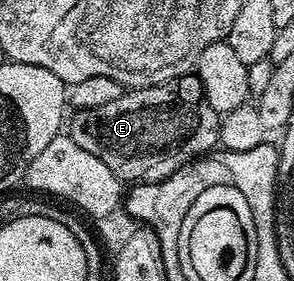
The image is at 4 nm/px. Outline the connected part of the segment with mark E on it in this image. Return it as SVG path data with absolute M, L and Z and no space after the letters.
M193 73L182 75L171 83L122 90L121 95L115 97L115 101L82 111L74 110L72 115L67 123L69 138L75 141L75 145L79 145L79 149L87 149L87 153L99 157L99 161L103 161L107 169L111 169L111 173L115 173L118 179L129 185L158 183L161 179L166 179L186 163L192 163L194 159L212 152L221 137L222 116L218 115L215 109L211 109L203 93L203 85Z

